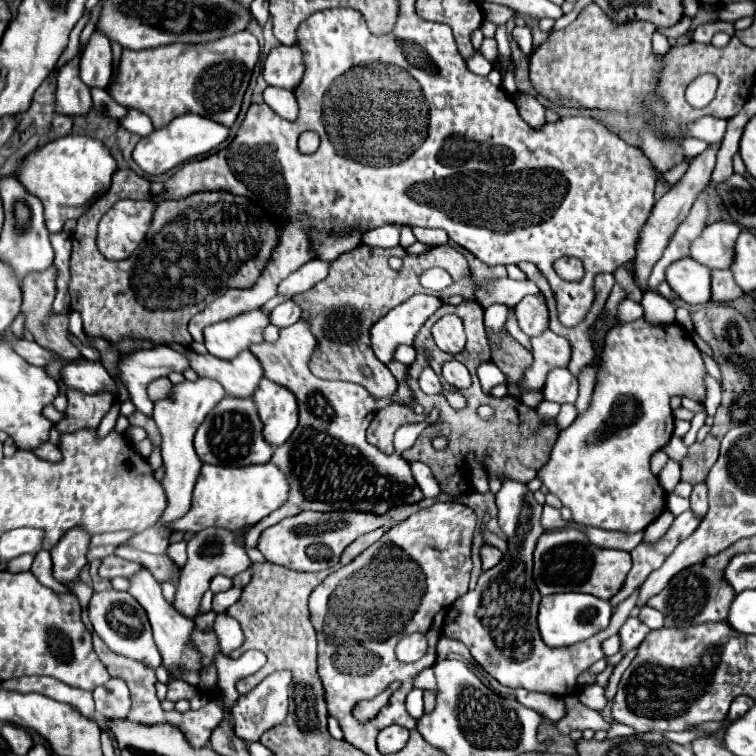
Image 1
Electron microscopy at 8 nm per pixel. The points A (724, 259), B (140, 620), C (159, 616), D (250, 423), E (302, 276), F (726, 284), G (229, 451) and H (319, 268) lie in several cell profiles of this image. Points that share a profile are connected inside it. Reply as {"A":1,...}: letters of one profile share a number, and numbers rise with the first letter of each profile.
{"A":1,"B":2,"C":3,"D":4,"E":5,"F":6,"G":4,"H":5}

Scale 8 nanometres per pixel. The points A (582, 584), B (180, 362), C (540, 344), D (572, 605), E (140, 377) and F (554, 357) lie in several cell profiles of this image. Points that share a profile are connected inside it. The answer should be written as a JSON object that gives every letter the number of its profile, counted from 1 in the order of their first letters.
{"A":1,"B":2,"C":3,"D":4,"E":2,"F":3}

